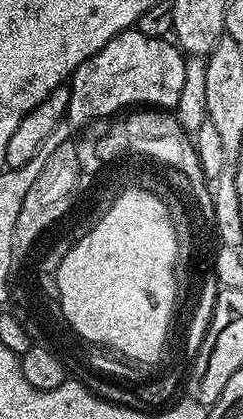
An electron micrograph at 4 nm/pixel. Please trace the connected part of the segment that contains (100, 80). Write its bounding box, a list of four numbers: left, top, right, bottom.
[66,29,187,128]

